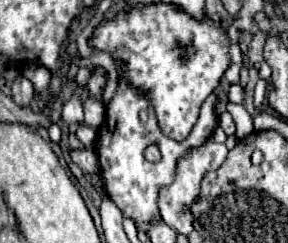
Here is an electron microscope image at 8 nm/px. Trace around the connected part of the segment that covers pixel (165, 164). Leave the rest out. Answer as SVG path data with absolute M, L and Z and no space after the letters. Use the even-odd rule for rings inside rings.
M126 82L118 84L118 90L108 104L106 124L100 130L98 158L100 158L100 170L102 170L104 184L106 184L106 192L108 192L110 200L124 212L124 216L132 218L136 224L150 224L150 222L158 220L158 204L156 204L158 192L162 186L172 182L176 160L188 148L204 144L218 124L214 104L216 104L216 94L208 96L206 102L202 104L200 118L194 124L188 138L182 142L176 142L176 140L164 136L160 130L148 130L148 112L152 114L152 110L148 110L150 106L148 106L146 96L140 96ZM148 144L156 144L160 148L160 154L162 154L160 162L156 162L156 164L146 162L144 150L148 148Z

